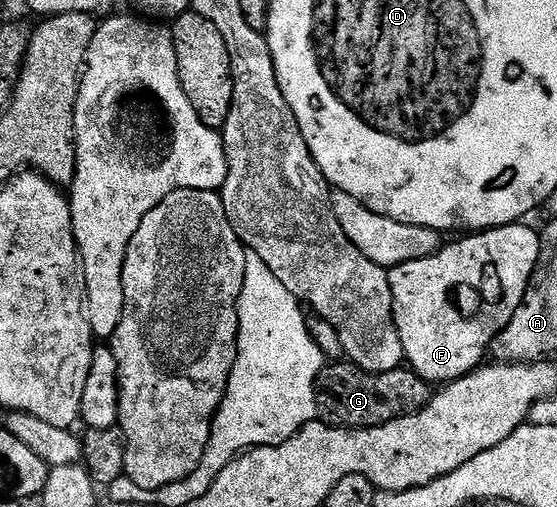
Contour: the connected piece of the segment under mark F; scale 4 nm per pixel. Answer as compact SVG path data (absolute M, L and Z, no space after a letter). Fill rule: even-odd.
M529 224L495 226L491 230L473 232L458 237L461 239L450 246L449 243L442 245L441 250L431 256L407 260L389 270L395 328L399 328L399 340L403 340L405 362L424 382L448 384L473 373L486 361L499 332L511 324L511 316L515 316L515 308L525 299L541 255L540 233L525 225Z

